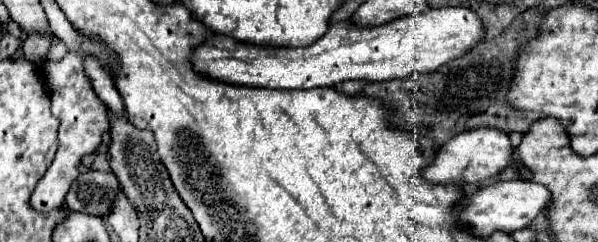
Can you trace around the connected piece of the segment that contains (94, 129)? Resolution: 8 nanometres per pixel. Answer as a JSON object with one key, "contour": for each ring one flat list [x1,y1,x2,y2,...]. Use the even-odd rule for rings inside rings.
{"contour":[[67,53,63,59,51,63,41,61,37,63,37,71,47,87,47,93,53,103,53,115,61,119,59,127,59,149,55,155,55,161,47,169,45,177,37,183,33,195,31,195,31,207,39,213,47,213,51,209,59,209,65,203,65,195,69,191,69,185,79,175,77,165,81,163,81,157,87,153,93,153,101,145,101,135,109,131,109,117,105,103,95,95,91,81,83,73,83,57,81,53]]}

